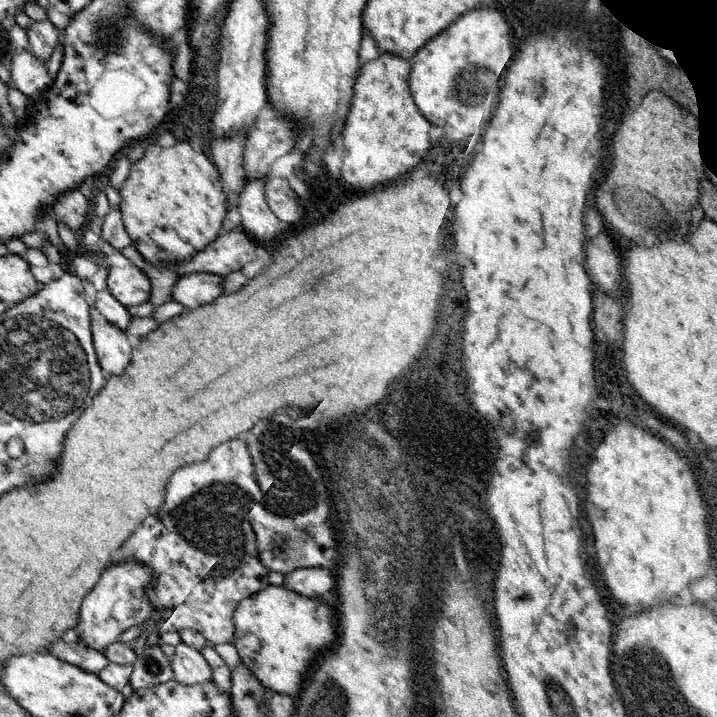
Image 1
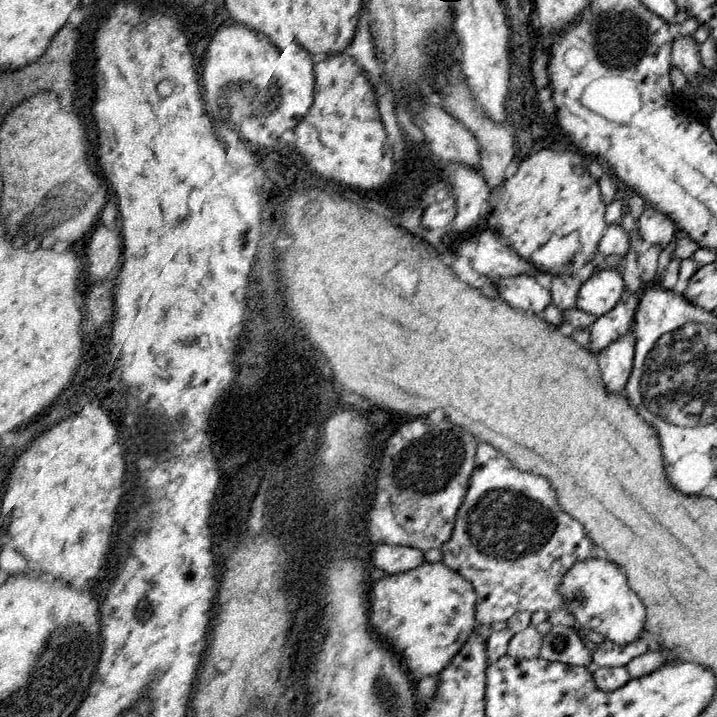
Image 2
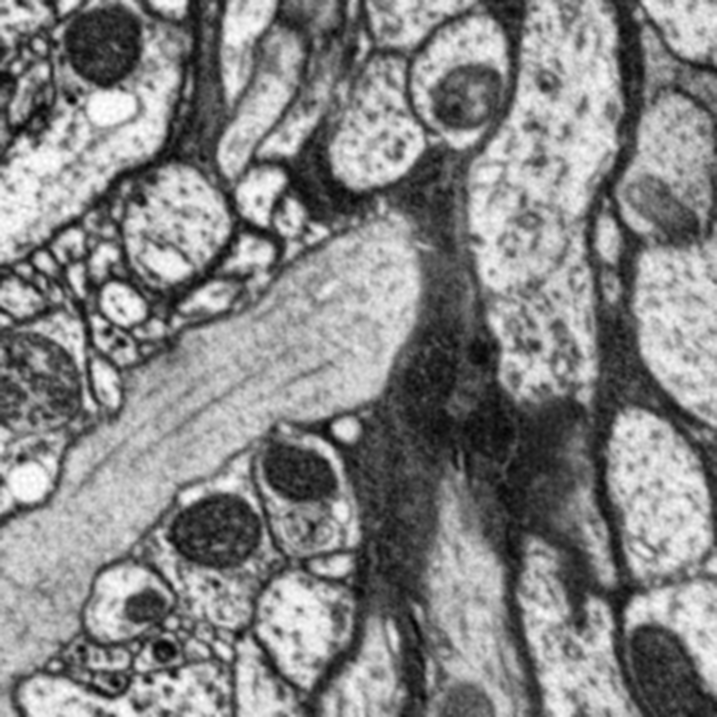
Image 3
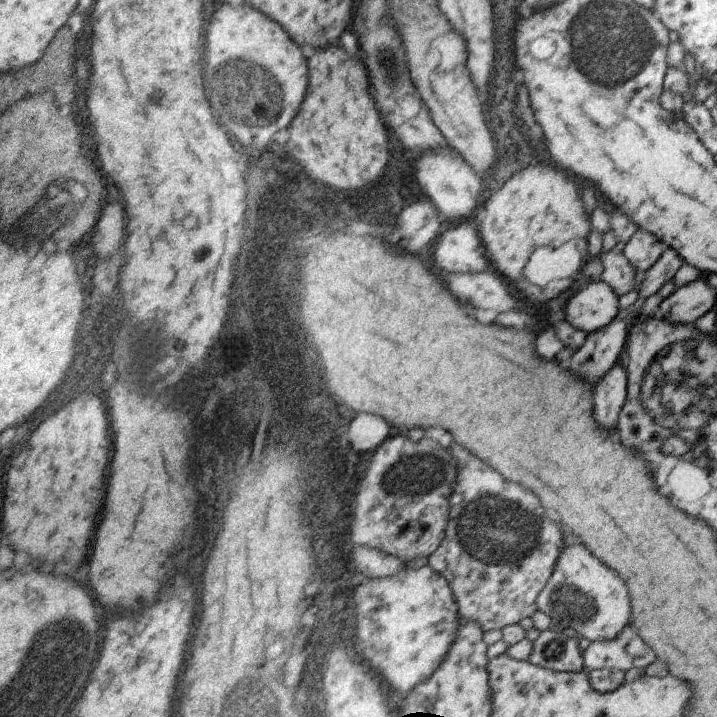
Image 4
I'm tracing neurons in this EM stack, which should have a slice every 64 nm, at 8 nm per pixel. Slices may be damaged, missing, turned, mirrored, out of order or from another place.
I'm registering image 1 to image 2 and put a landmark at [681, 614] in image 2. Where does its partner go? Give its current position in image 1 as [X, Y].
[48, 609]

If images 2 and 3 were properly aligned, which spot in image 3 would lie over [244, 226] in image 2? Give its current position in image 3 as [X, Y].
[478, 234]

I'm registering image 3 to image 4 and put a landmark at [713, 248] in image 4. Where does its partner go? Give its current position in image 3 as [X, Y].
[3, 248]

